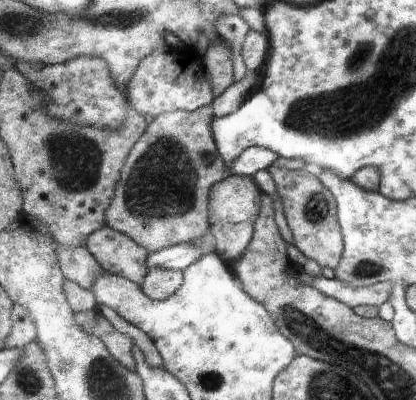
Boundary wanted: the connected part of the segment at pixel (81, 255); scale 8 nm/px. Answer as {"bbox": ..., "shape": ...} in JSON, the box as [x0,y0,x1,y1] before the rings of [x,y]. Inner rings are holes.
{"bbox":[56,244,102,291],"shape":[[[57,244],[56,252],[57,259],[64,269],[65,279],[76,282],[80,287],[91,291],[94,276],[102,269],[96,258],[88,252],[88,248]]]}

